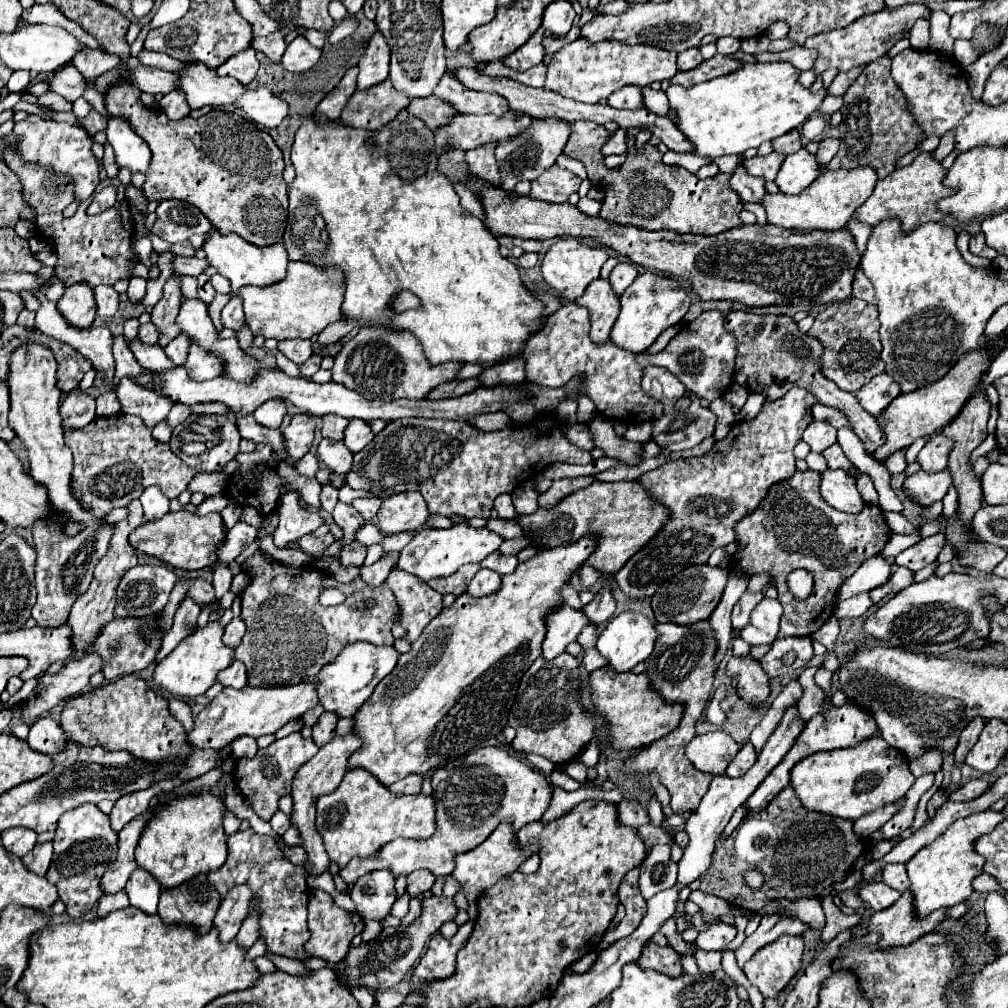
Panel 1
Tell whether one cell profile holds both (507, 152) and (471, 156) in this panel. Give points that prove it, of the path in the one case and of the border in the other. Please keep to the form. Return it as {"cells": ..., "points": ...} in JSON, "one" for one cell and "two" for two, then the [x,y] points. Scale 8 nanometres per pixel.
{"cells":"two","points":[[495,146],[495,160],[501,175],[500,186]]}

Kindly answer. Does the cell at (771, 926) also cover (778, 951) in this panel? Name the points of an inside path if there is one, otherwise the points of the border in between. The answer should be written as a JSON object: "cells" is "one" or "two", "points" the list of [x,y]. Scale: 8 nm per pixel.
{"cells":"two","points":[[743,969],[744,965],[762,947],[773,943],[778,937],[802,934]]}

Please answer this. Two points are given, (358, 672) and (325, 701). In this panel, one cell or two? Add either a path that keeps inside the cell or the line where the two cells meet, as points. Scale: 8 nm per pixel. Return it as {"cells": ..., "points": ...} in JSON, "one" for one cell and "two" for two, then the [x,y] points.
{"cells":"one","points":[[332,682]]}

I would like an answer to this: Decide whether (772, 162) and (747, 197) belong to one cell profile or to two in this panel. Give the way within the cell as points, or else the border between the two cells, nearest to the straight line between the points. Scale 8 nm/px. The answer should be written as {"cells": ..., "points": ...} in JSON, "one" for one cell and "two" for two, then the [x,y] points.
{"cells":"two","points":[[740,163],[743,165],[745,172],[748,172],[749,174],[752,174],[756,177],[763,177],[766,180]]}

